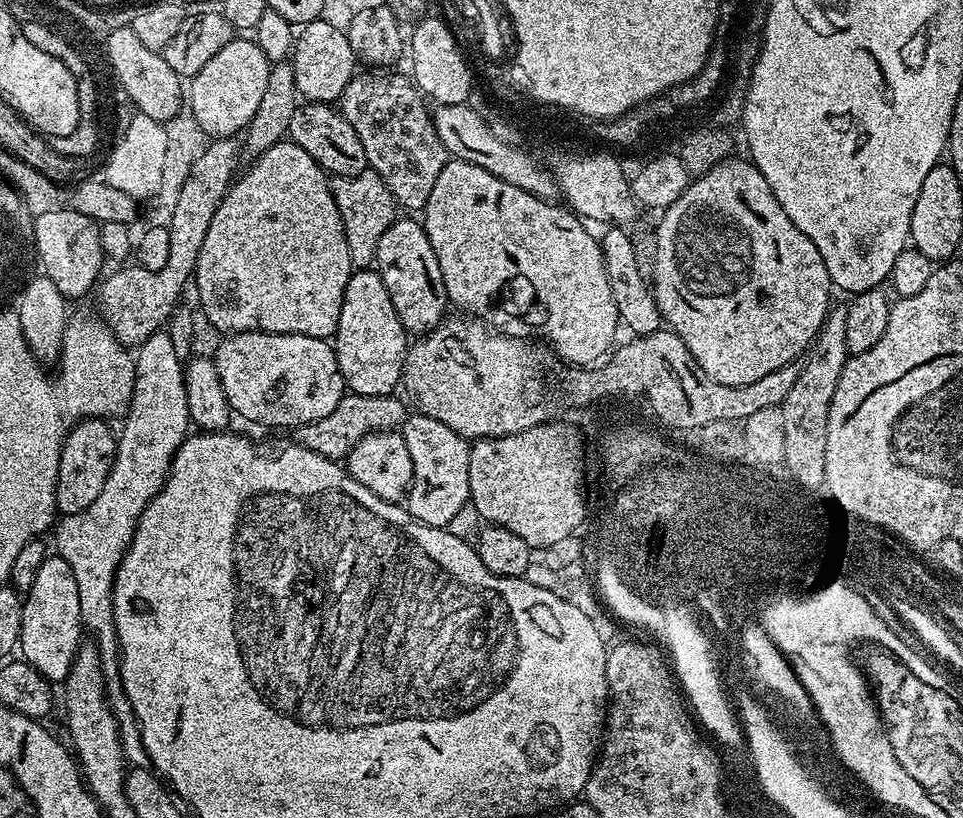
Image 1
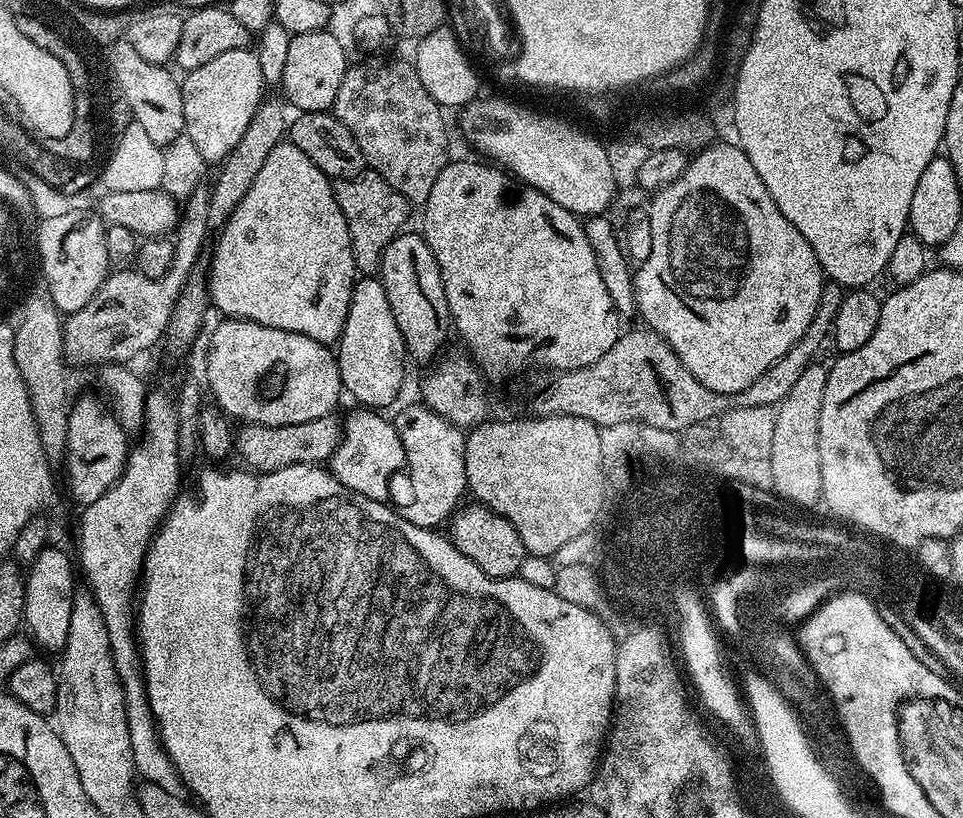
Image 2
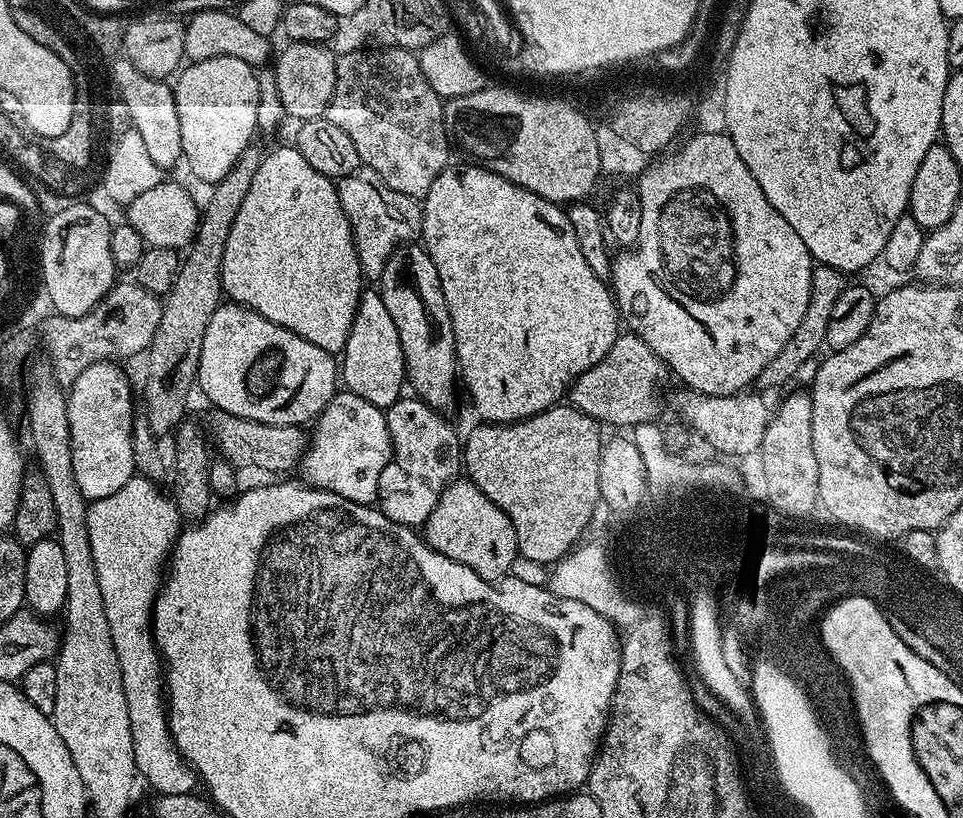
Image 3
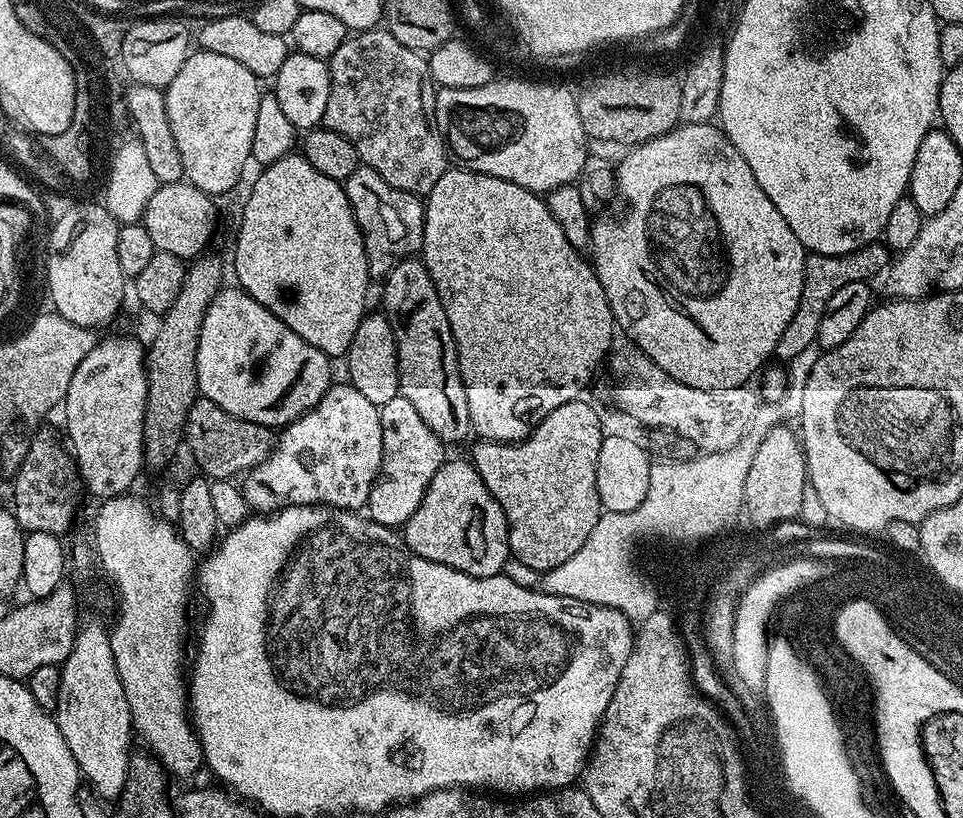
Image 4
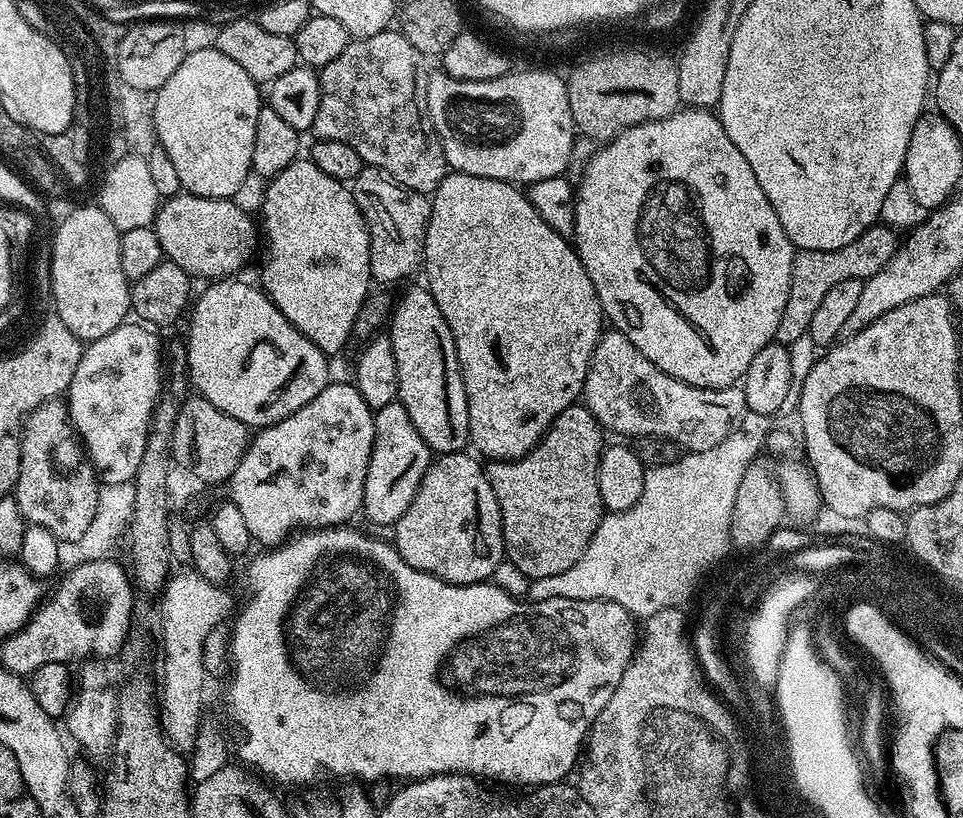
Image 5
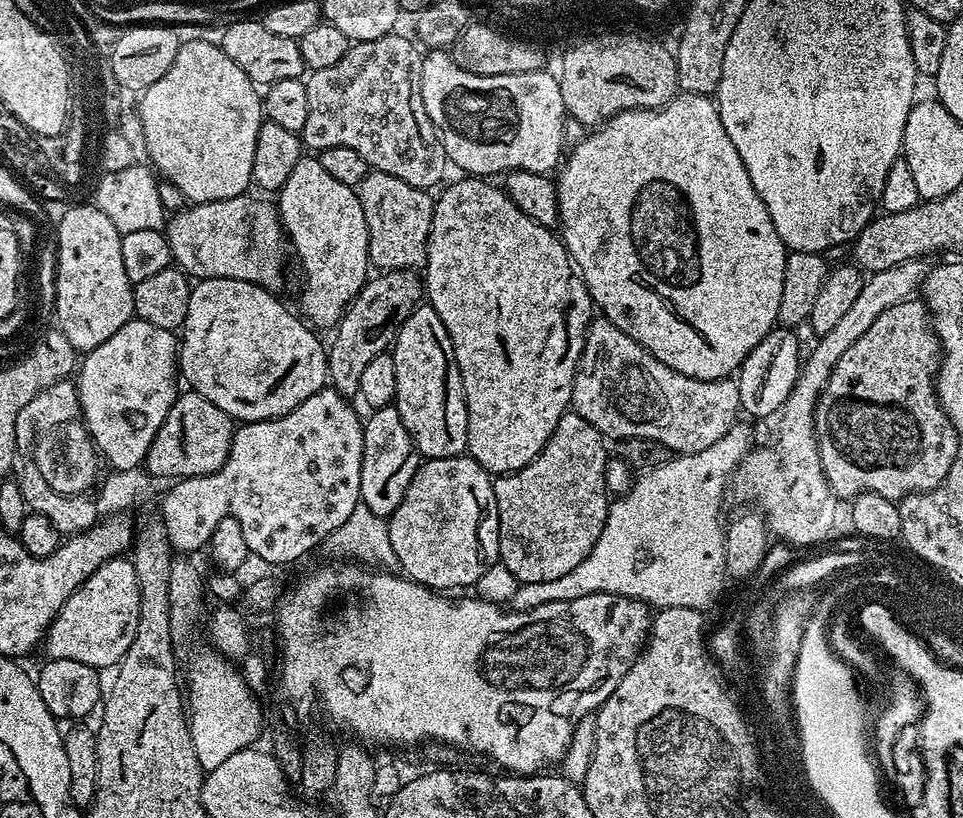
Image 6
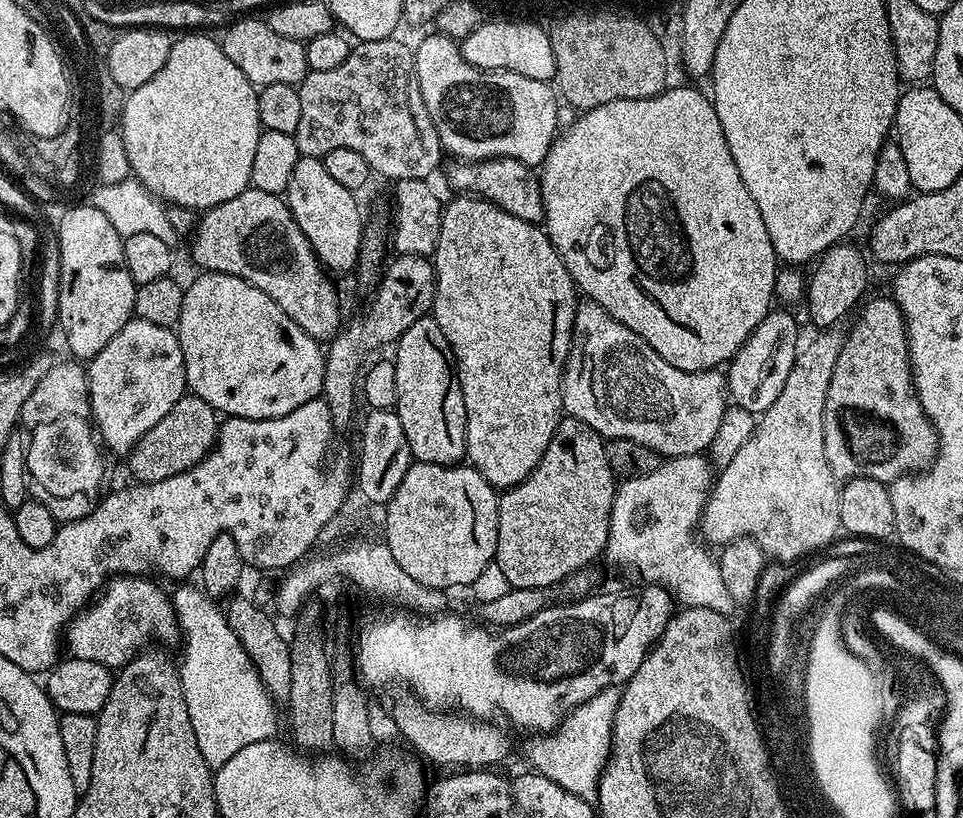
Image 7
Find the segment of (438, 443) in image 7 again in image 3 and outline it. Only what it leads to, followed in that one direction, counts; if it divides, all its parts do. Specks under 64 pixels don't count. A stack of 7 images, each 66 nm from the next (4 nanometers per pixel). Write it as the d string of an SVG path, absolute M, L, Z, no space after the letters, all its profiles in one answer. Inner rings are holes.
M419 243L404 244L394 254L390 254L390 262L386 262L386 270L382 270L378 281L378 291L382 302L386 302L386 310L390 318L394 318L394 326L398 326L398 338L402 342L404 355L404 371L409 385L412 384L415 395L425 400L432 409L441 414L449 414L456 408L456 384L458 388L458 365L456 362L456 343L454 330L450 322L450 310L446 310L446 298L438 282L438 270L430 258L427 248Z

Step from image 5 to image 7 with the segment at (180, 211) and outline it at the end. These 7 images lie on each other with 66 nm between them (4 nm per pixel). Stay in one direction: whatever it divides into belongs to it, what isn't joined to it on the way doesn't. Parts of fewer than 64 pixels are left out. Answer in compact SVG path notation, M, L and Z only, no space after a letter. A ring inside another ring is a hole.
M249 186L242 194L230 198L230 202L209 208L201 216L190 240L197 269L230 274L250 282L250 286L274 298L284 313L317 342L328 342L340 331L340 300L332 285L333 277L316 257L298 222L294 222L294 214L283 195L266 194L266 190Z

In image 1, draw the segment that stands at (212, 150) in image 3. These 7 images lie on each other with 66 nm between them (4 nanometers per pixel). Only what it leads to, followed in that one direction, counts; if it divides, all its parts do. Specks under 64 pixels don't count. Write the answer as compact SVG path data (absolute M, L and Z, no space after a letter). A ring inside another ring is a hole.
M233 38L202 66L197 76L191 77L192 89L187 89L186 100L192 103L192 117L208 138L232 138L243 133L254 118L254 110L258 110L258 102L262 102L269 67L266 54L262 54L255 39Z

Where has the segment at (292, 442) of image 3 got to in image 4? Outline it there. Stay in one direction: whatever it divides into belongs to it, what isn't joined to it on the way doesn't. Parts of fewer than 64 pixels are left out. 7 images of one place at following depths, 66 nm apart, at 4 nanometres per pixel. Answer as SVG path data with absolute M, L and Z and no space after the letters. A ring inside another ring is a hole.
M203 398L197 399L186 418L183 443L186 452L196 459L199 470L209 481L230 480L247 474L256 468L274 447L273 429L265 424L246 422L234 414L226 414L214 402Z

